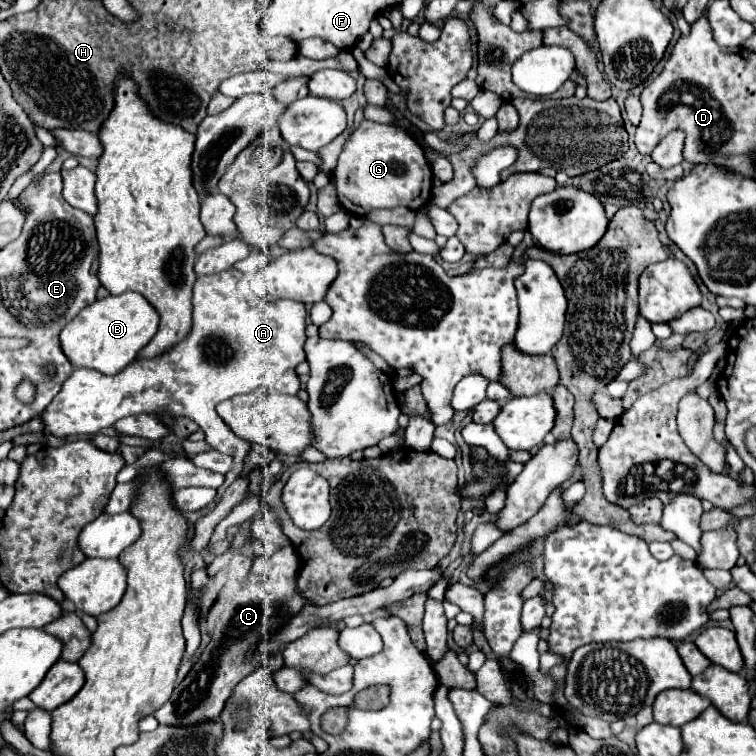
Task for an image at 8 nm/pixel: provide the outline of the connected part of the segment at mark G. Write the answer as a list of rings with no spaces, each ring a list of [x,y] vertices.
[[[364,119],[346,139],[332,179],[340,205],[356,217],[364,217],[372,209],[422,209],[430,201],[432,191],[432,173],[418,141],[404,129],[368,119]]]

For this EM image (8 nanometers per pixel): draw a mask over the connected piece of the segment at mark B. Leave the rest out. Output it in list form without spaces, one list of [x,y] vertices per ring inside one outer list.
[[[140,293],[108,295],[84,307],[60,333],[62,351],[74,367],[96,369],[104,375],[116,375],[136,359],[142,347],[158,331],[158,313]]]

